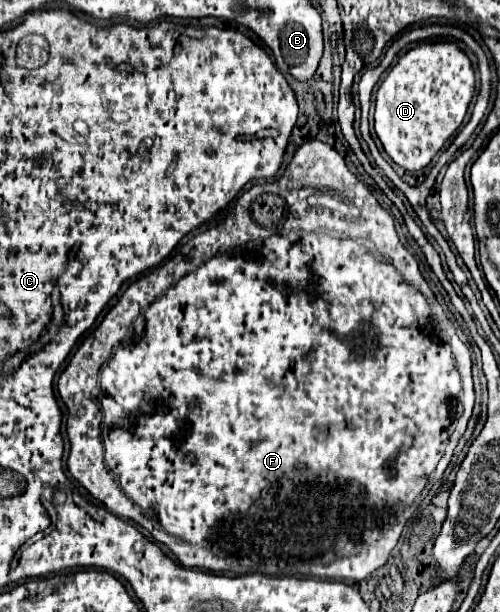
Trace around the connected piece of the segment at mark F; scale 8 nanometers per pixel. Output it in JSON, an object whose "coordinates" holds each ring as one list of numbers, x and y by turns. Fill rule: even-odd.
{"coordinates":[[320,140,304,142,278,180,254,184,210,230,208,238,196,234,158,268,132,282,60,374,58,394,68,408,66,432,72,446,70,474,96,500,106,504,108,512,146,528,156,542,166,544,188,568,234,574,260,572,268,576,296,576,300,572,318,578,360,582,386,564,408,520,408,510,416,510,412,506,426,488,446,448,454,450,466,432,474,408,470,352,458,340,454,326,448,324,450,320,422,278,414,256,400,244,392,216,346,168,344,158],[156,522,162,528,156,528],[366,532,376,540,364,544],[312,564,328,564,328,568,312,568]]}

